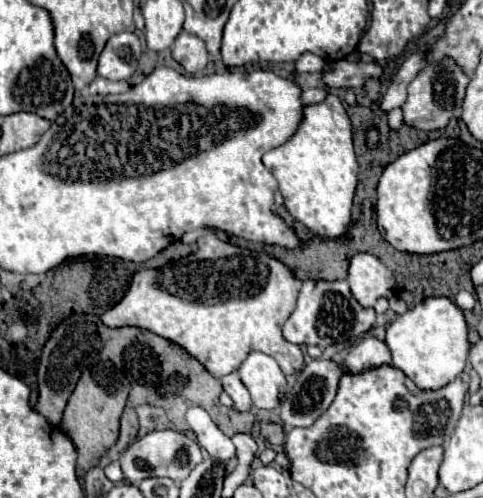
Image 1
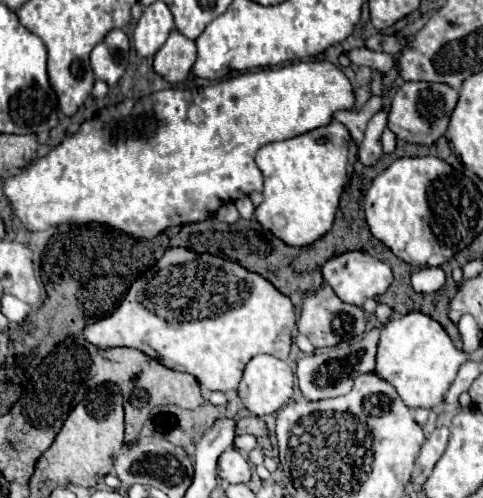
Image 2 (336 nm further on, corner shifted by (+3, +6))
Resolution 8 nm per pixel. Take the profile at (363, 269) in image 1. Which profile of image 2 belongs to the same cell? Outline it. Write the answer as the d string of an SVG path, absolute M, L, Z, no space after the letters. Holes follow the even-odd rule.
M361 250L343 252L343 254L327 260L321 266L321 274L323 274L323 280L335 290L335 294L343 302L355 304L355 306L361 306L367 298L375 298L375 296L383 294L389 288L389 284L393 282L391 268L385 262L381 262L381 260L377 260L371 254L361 252Z

